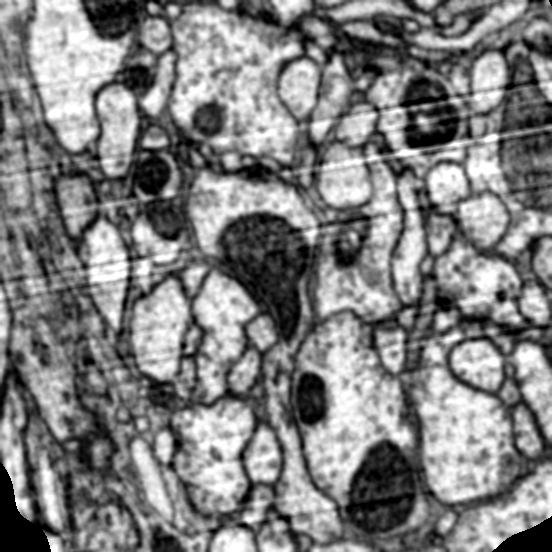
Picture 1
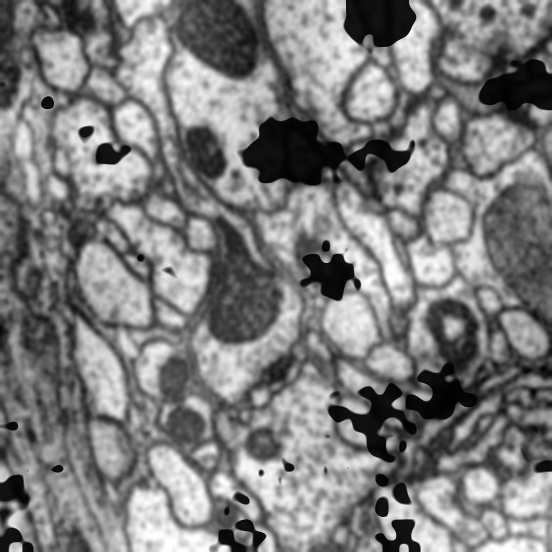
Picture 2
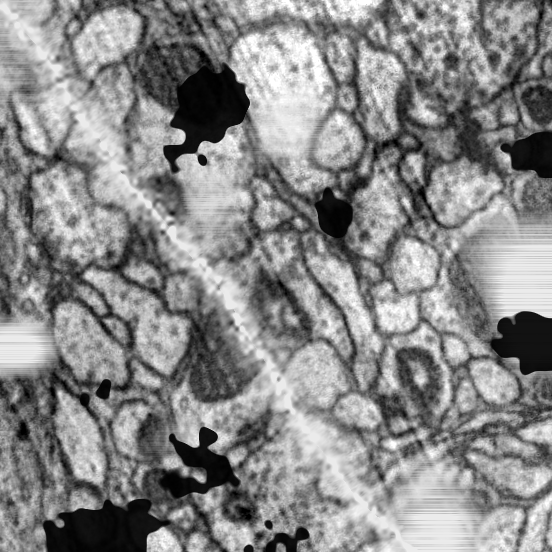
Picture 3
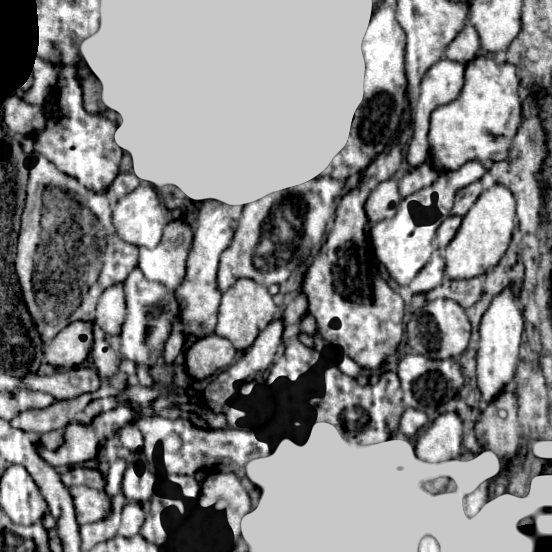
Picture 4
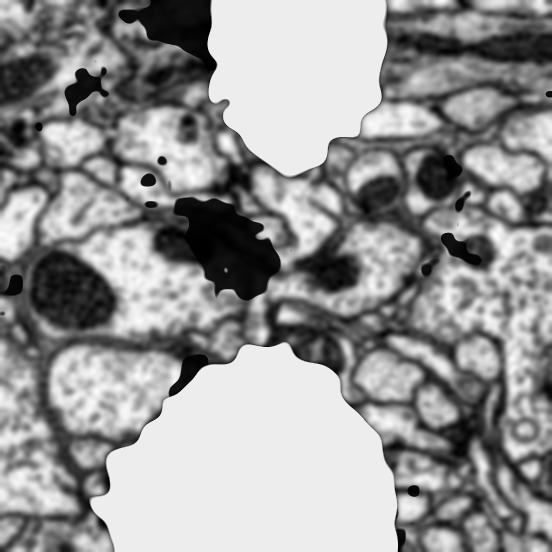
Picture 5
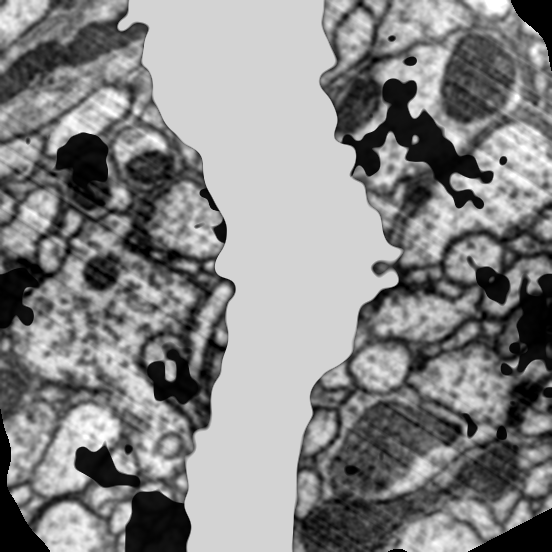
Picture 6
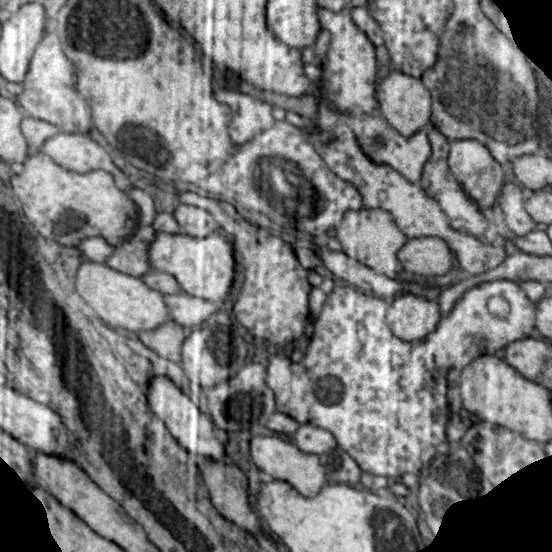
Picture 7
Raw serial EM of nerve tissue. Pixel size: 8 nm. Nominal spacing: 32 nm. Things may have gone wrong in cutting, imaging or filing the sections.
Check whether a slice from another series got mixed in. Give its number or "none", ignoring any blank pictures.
none

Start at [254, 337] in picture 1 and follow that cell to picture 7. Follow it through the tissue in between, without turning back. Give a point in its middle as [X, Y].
[195, 221]

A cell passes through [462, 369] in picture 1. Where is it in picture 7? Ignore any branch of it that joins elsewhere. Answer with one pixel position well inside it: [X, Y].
[291, 18]

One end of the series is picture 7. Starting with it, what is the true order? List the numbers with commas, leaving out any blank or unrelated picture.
7, 6, 5, 4, 3, 2, 1

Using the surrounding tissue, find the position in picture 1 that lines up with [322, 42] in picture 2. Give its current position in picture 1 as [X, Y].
[466, 432]

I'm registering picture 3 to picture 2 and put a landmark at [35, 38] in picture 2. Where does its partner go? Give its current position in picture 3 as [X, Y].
[11, 100]

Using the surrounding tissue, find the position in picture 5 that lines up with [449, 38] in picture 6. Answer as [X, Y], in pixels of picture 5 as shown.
[67, 243]

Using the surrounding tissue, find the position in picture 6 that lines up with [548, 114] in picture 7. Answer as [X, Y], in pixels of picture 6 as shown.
[358, 510]

